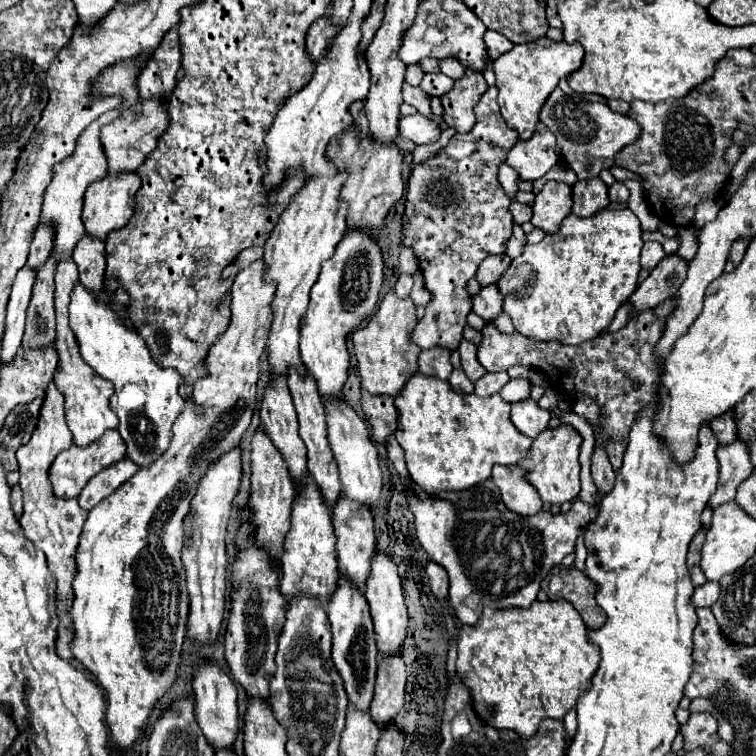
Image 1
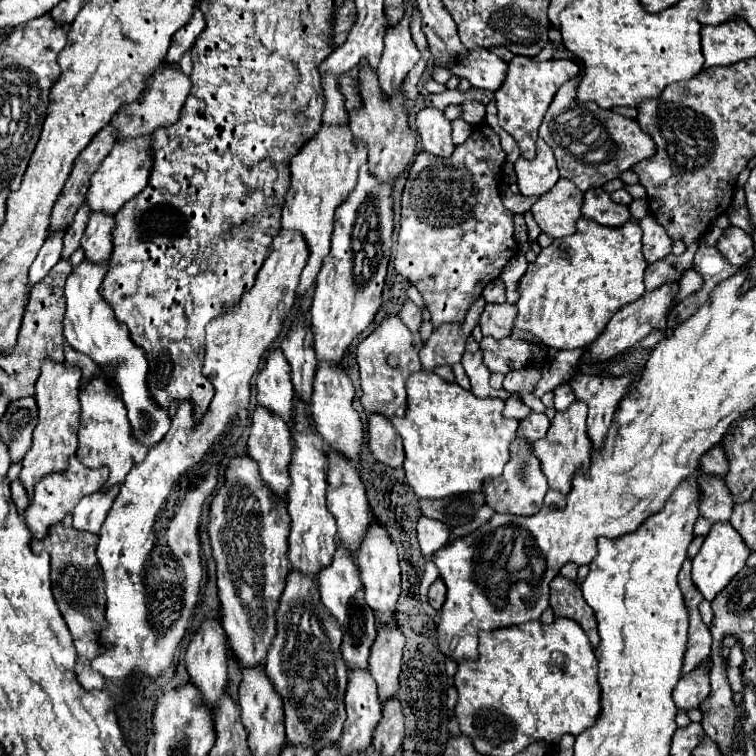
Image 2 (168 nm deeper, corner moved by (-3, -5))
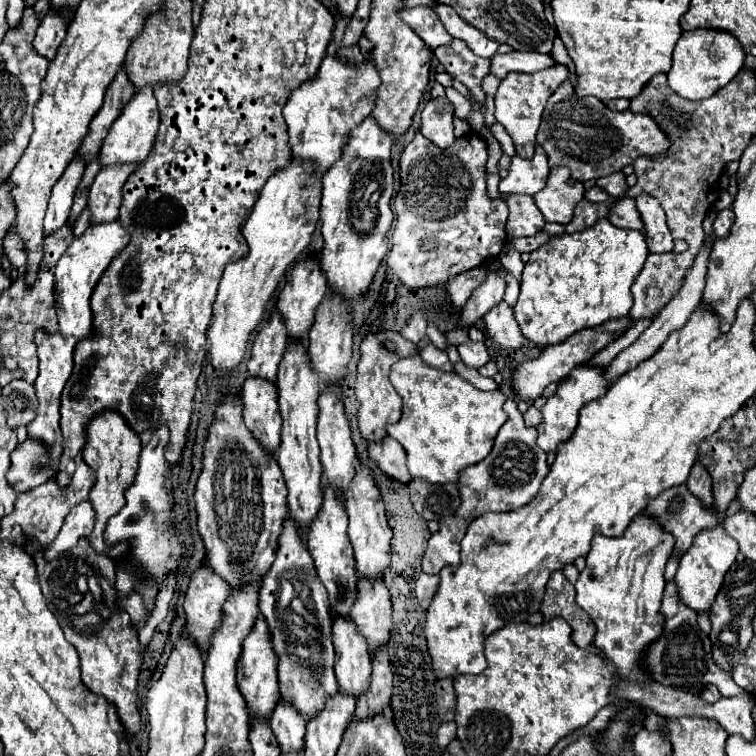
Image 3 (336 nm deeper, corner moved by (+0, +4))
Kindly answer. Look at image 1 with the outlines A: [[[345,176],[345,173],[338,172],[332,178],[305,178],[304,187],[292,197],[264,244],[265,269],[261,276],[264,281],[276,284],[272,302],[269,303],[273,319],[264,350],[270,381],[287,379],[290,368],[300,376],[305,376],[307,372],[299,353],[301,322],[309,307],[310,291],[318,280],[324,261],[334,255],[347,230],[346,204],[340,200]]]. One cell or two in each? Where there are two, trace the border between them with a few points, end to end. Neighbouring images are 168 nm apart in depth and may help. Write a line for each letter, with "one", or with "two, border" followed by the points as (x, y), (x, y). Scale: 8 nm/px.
A: one

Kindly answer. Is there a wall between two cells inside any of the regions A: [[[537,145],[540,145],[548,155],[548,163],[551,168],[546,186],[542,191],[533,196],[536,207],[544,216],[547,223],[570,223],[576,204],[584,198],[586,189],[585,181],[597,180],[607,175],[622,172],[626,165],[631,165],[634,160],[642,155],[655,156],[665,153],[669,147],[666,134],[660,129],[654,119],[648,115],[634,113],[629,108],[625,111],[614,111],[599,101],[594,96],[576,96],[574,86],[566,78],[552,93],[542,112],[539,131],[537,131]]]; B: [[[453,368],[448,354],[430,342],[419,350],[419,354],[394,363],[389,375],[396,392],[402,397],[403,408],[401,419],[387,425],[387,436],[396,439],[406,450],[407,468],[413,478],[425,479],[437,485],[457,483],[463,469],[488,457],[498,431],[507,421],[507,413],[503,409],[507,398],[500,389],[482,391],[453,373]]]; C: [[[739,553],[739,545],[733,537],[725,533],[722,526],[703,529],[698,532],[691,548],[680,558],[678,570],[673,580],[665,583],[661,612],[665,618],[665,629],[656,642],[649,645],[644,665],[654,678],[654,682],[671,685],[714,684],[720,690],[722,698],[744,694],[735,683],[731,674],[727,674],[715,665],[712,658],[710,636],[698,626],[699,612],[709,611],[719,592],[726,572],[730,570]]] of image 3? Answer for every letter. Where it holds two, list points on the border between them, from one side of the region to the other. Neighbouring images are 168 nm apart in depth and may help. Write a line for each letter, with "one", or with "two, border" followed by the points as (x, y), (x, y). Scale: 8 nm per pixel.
A: two, border (551, 168), (563, 166), (573, 178), (583, 184)
B: two, border (419, 354), (419, 357), (425, 363), (442, 370), (452, 371)
C: two, border (672, 580), (675, 582), (679, 598), (698, 612)

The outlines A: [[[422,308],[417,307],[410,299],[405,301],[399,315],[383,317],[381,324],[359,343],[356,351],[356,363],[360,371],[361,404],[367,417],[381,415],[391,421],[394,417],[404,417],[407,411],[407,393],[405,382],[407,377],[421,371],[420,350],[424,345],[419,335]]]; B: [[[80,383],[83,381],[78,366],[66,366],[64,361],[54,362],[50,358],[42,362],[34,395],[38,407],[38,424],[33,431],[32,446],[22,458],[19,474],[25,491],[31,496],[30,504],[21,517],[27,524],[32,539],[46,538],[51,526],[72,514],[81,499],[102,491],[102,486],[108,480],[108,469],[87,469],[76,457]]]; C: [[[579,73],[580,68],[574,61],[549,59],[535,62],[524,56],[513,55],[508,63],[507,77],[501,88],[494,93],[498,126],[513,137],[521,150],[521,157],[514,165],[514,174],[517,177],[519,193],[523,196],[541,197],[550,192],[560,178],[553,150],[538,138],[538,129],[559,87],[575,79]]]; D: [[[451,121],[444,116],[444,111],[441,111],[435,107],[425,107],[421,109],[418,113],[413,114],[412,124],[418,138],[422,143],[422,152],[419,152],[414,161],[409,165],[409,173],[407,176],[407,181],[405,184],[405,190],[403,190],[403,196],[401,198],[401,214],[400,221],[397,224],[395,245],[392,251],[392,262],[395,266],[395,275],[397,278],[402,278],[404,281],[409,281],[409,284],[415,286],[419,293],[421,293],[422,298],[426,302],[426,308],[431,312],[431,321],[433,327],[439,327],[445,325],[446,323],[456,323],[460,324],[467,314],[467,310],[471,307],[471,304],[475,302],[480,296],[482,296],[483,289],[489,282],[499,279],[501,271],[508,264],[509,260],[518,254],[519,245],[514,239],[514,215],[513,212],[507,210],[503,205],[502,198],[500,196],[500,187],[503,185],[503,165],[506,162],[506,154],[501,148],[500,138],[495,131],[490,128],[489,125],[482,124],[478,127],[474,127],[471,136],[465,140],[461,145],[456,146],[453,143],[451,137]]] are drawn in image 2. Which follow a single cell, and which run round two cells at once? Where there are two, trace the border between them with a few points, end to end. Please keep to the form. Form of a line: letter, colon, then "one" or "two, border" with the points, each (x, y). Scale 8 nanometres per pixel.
A: two, border (398, 315), (398, 318), (411, 331), (418, 333)
B: two, border (75, 455), (68, 459), (66, 468), (44, 476), (34, 486), (31, 496)
C: two, border (538, 138), (535, 141), (534, 157), (532, 159), (521, 157)
D: two, border (456, 146), (448, 156), (434, 155), (426, 150), (423, 151)

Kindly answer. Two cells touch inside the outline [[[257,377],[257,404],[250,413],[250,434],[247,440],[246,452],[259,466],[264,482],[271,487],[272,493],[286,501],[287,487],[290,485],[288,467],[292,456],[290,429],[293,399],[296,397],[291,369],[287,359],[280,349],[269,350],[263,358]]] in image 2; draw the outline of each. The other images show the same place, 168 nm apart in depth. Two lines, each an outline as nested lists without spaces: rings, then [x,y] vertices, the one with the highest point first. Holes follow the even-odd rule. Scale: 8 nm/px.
[[[280,349],[269,350],[263,358],[257,377],[257,402],[285,420],[292,427],[291,414],[293,399],[296,397],[291,369]]]
[[[258,403],[250,413],[249,427],[251,432],[247,440],[246,452],[251,459],[257,462],[261,476],[264,482],[271,487],[272,493],[279,496],[282,501],[286,501],[287,487],[290,485],[288,467],[293,450],[291,428],[288,427],[283,418]]]

